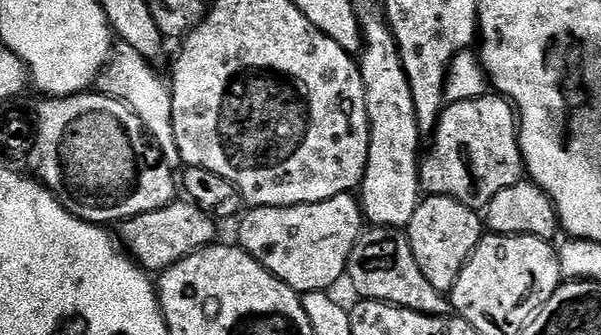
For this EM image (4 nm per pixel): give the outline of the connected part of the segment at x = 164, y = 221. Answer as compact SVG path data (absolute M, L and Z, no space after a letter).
M176 199L171 205L165 205L156 211L146 211L144 215L136 215L121 222L117 226L116 237L121 248L147 273L161 275L164 270L180 263L180 259L215 244L217 228L219 226L214 218L200 211L200 207L185 199Z

